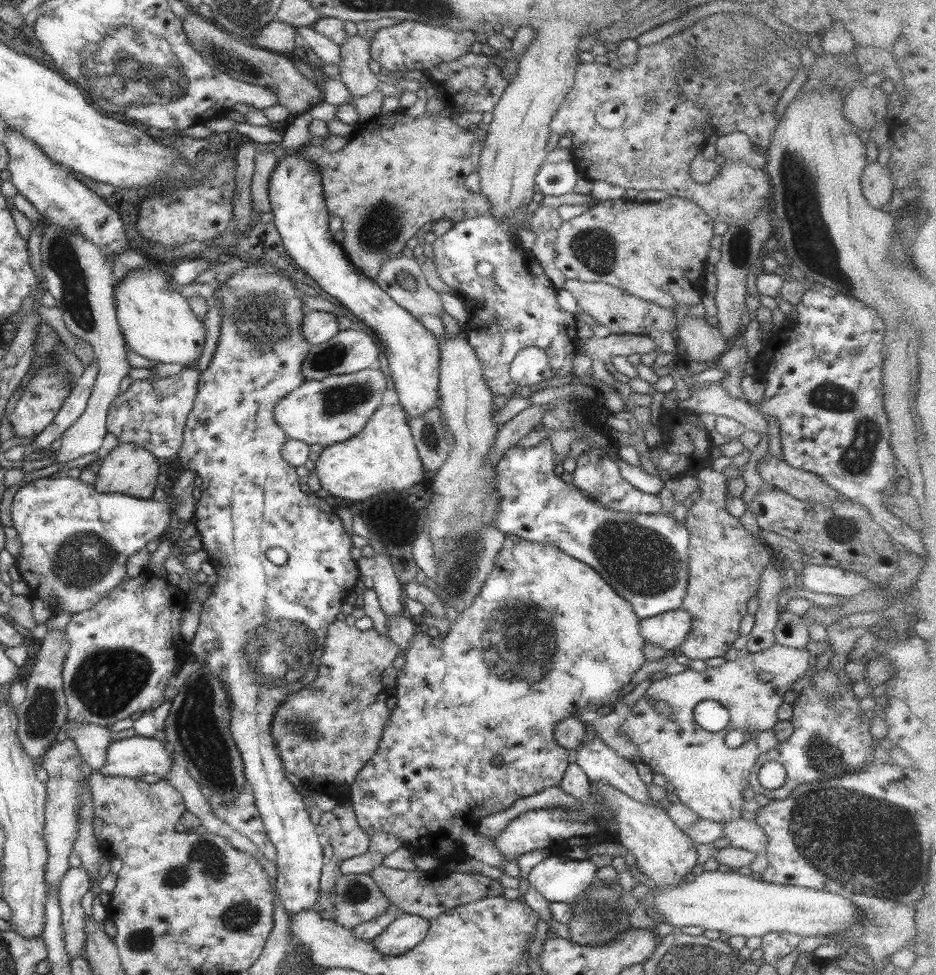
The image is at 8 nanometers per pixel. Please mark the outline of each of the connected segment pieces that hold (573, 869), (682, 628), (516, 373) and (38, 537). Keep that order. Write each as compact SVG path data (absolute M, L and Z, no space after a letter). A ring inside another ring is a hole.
M561 854L537 864L528 876L530 885L549 902L568 903L596 879L598 868L590 859L570 859Z
M682 608L641 620L641 635L646 641L662 645L666 650L685 642L693 627L693 616Z
M526 348L521 358L511 363L511 379L516 385L534 386L554 377L545 350Z
M68 475L30 481L18 489L11 504L12 524L22 543L22 550L15 558L14 575L27 583L32 598L49 604L54 613L74 615L90 610L124 580L128 557L170 528L171 515L170 500L157 502L120 492L98 492L92 484Z

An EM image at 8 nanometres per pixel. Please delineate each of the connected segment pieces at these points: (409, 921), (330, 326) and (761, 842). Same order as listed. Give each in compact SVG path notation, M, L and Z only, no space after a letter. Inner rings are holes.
M401 913L371 943L384 956L400 956L418 946L428 932L429 920Z
M306 310L302 321L302 336L312 345L323 344L340 332L336 315Z
M739 819L736 821L730 821L722 824L724 826L724 837L728 838L732 847L741 848L757 854L767 854L768 837L764 832L764 829L760 828L754 821L748 819Z

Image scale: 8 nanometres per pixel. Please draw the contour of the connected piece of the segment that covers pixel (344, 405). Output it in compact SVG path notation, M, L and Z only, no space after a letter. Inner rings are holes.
M364 369L352 374L330 375L322 380L306 380L274 409L274 419L294 440L328 447L360 434L370 417L382 405L383 392L391 381L380 369Z

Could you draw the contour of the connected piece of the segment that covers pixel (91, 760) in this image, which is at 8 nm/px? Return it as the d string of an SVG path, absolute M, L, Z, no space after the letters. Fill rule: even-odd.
M70 720L67 730L68 738L72 738L83 761L93 769L100 771L100 767L106 763L108 747L112 742L112 731L109 727L97 724L82 724Z

